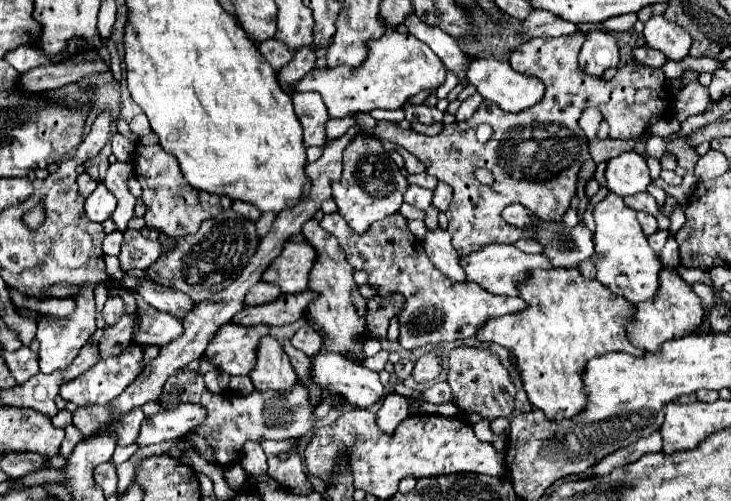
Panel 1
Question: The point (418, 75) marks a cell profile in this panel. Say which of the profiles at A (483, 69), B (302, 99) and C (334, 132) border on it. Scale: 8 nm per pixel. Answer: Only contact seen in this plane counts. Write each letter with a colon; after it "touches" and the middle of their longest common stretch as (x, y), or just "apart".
A: apart
B: touches (321, 98)
C: touches (342, 116)

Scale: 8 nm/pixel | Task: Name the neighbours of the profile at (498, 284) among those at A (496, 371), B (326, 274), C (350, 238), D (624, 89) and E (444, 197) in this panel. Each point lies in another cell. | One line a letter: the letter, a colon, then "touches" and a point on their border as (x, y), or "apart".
A: apart
B: apart
C: touches (489, 291)
D: touches (485, 246)
E: apart

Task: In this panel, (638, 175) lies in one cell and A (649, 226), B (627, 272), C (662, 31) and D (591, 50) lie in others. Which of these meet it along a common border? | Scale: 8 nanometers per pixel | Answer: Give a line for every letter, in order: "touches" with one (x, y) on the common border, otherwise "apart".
A: apart
B: touches (616, 194)
C: apart
D: apart

